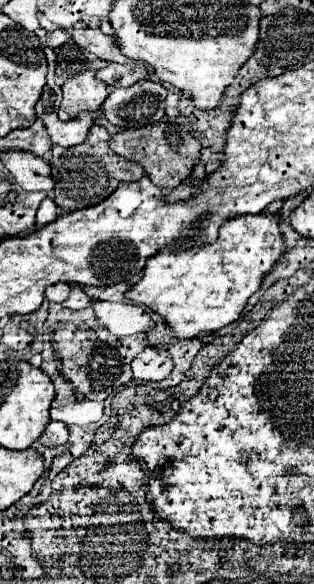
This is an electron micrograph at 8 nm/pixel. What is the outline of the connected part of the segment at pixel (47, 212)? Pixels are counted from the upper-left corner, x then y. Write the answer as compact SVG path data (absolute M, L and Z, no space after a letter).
M46 197L42 203L40 203L40 209L36 213L36 227L44 227L46 223L52 223L56 217L60 217L62 211L60 207L56 207L56 203L52 203L50 197Z

